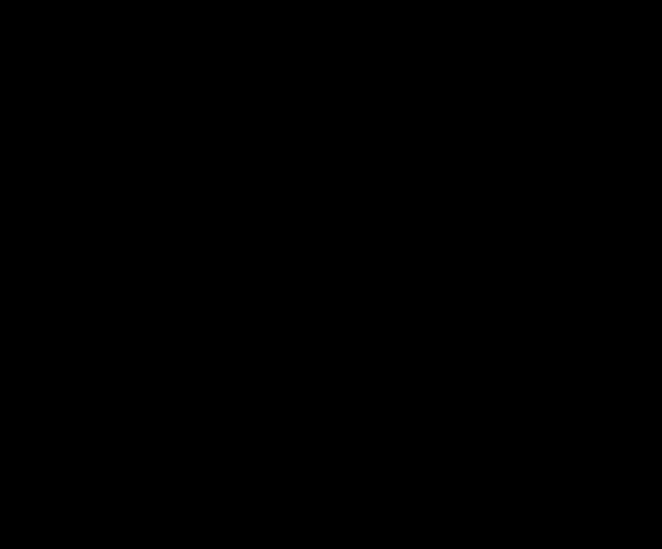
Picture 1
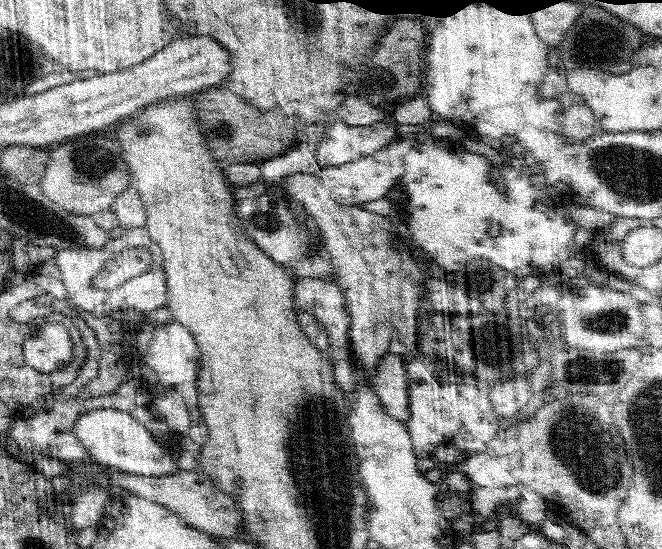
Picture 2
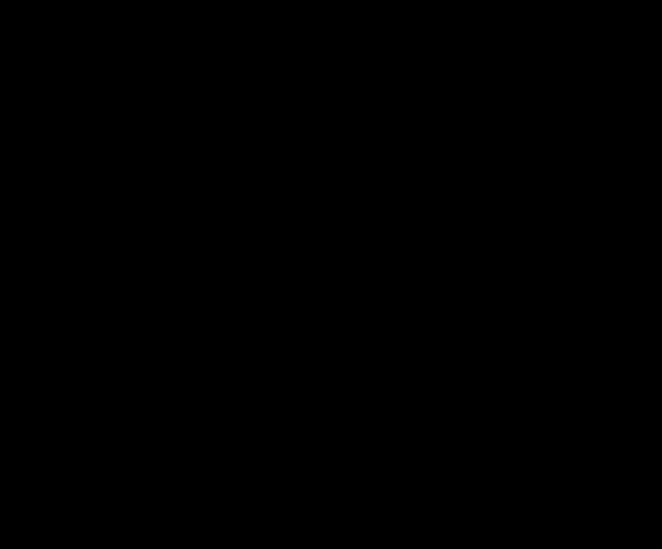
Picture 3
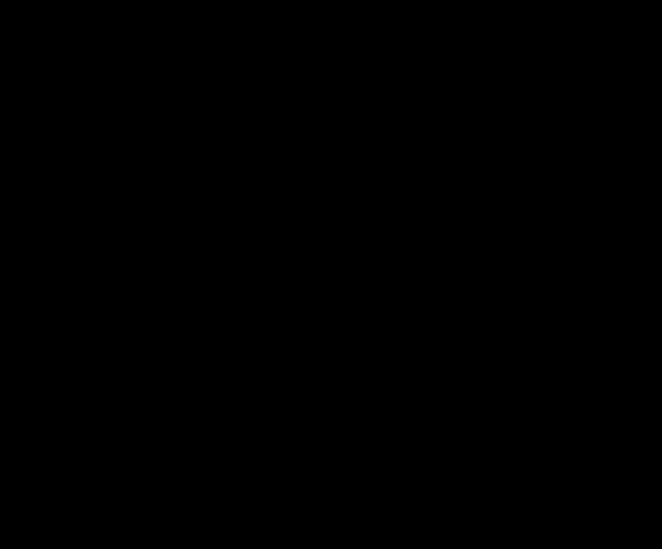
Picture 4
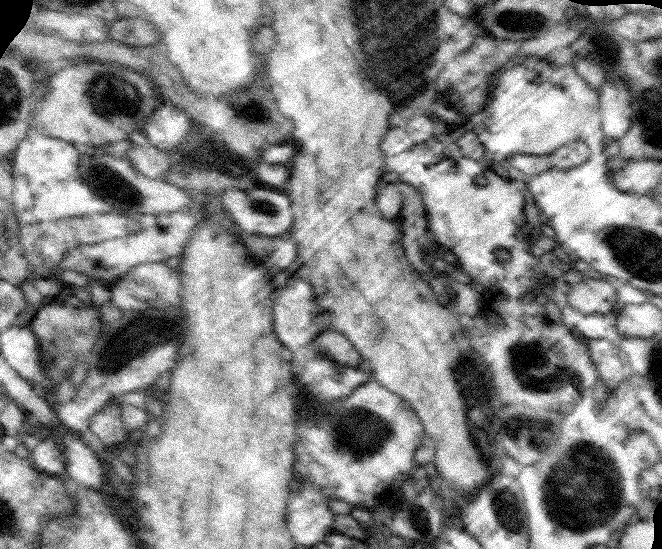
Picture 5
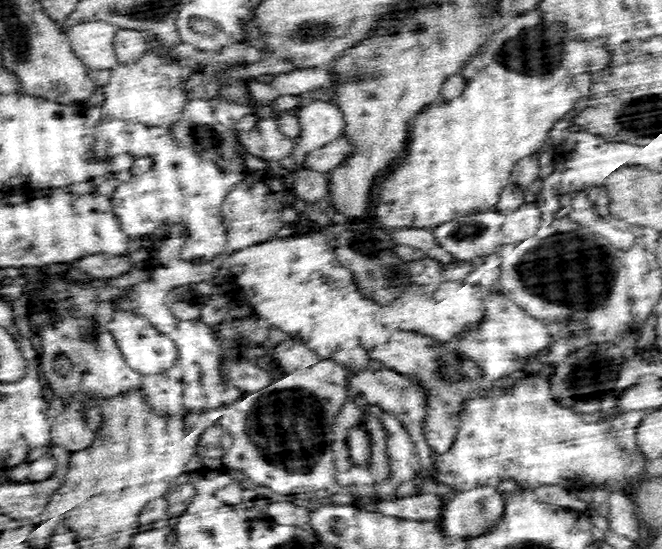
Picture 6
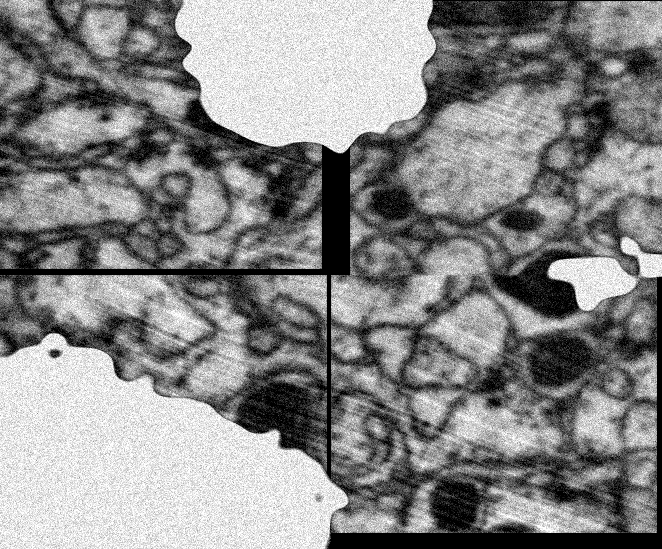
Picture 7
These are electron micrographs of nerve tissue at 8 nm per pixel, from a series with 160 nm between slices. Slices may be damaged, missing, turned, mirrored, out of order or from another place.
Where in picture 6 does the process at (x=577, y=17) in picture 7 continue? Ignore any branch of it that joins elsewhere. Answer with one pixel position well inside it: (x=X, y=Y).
(x=594, y=11)

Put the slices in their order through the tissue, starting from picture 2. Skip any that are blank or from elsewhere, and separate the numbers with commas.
2, 5, 6, 7

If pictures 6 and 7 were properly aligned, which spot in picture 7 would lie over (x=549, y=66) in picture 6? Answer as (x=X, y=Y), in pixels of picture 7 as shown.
(x=586, y=57)

